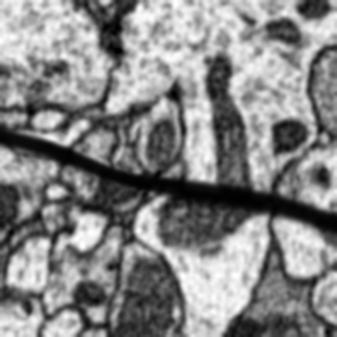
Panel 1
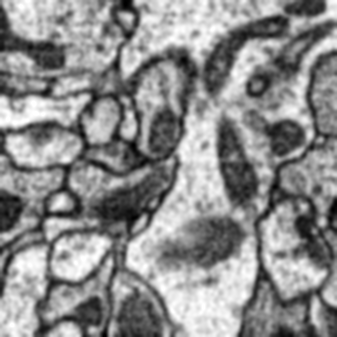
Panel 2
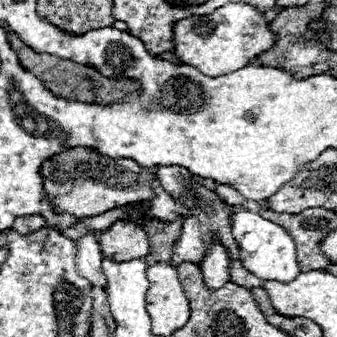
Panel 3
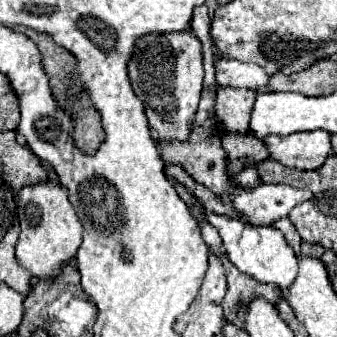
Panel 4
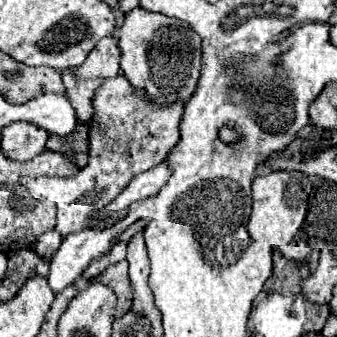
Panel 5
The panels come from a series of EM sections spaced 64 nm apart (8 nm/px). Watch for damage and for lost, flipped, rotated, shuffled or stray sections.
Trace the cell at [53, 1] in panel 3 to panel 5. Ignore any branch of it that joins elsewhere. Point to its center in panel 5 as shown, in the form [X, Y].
[329, 111]

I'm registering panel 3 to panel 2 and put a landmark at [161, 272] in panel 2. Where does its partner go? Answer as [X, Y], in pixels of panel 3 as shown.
[272, 163]

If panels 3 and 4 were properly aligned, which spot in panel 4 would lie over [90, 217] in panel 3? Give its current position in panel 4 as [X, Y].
[205, 84]

